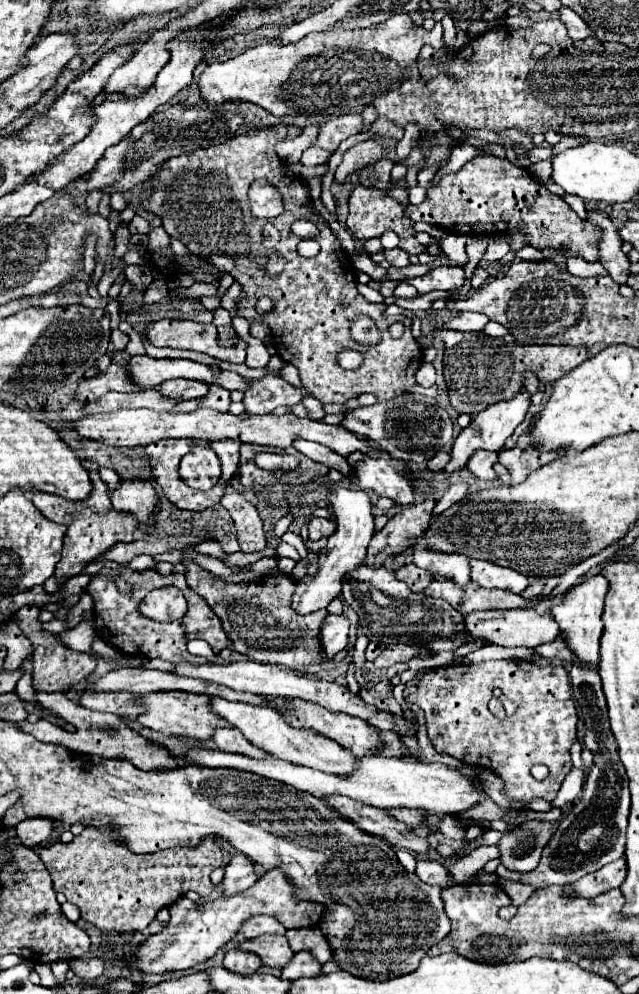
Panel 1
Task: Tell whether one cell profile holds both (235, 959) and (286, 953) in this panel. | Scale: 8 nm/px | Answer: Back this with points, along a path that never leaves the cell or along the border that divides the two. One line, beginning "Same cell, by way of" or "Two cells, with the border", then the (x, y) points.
Two cells, with the border (237, 948), (238, 950), (245, 950), (247, 953), (255, 954), (255, 957), (260, 957), (260, 960), (262, 961), (263, 965)

